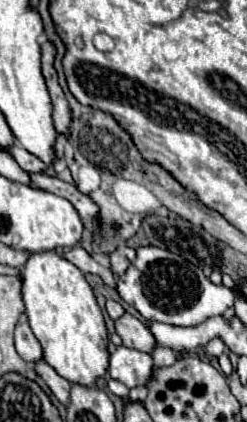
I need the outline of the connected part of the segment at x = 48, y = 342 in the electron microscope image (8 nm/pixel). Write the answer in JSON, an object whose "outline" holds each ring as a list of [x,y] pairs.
{"outline":[[[40,251],[34,253],[26,267],[22,269],[22,299],[26,305],[26,315],[30,321],[30,327],[36,335],[36,339],[42,345],[44,361],[54,367],[54,371],[64,377],[70,383],[78,383],[82,387],[94,387],[96,381],[108,371],[108,333],[104,325],[102,311],[96,303],[96,297],[92,293],[92,287],[86,283],[82,271],[74,267],[70,261],[62,259],[54,251]]]}

